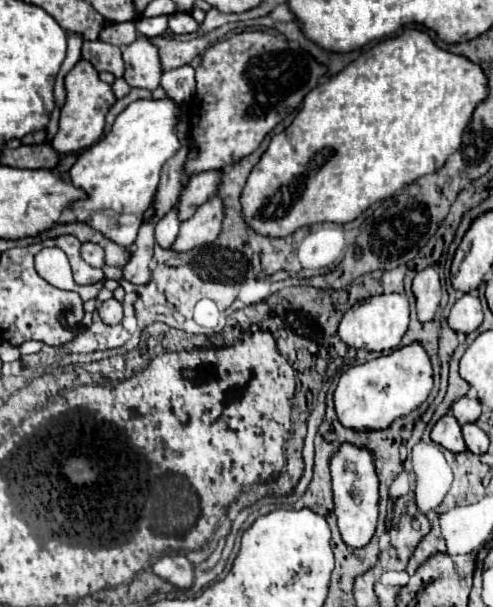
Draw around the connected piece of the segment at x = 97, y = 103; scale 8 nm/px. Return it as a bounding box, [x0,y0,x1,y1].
[52,59,116,155]

